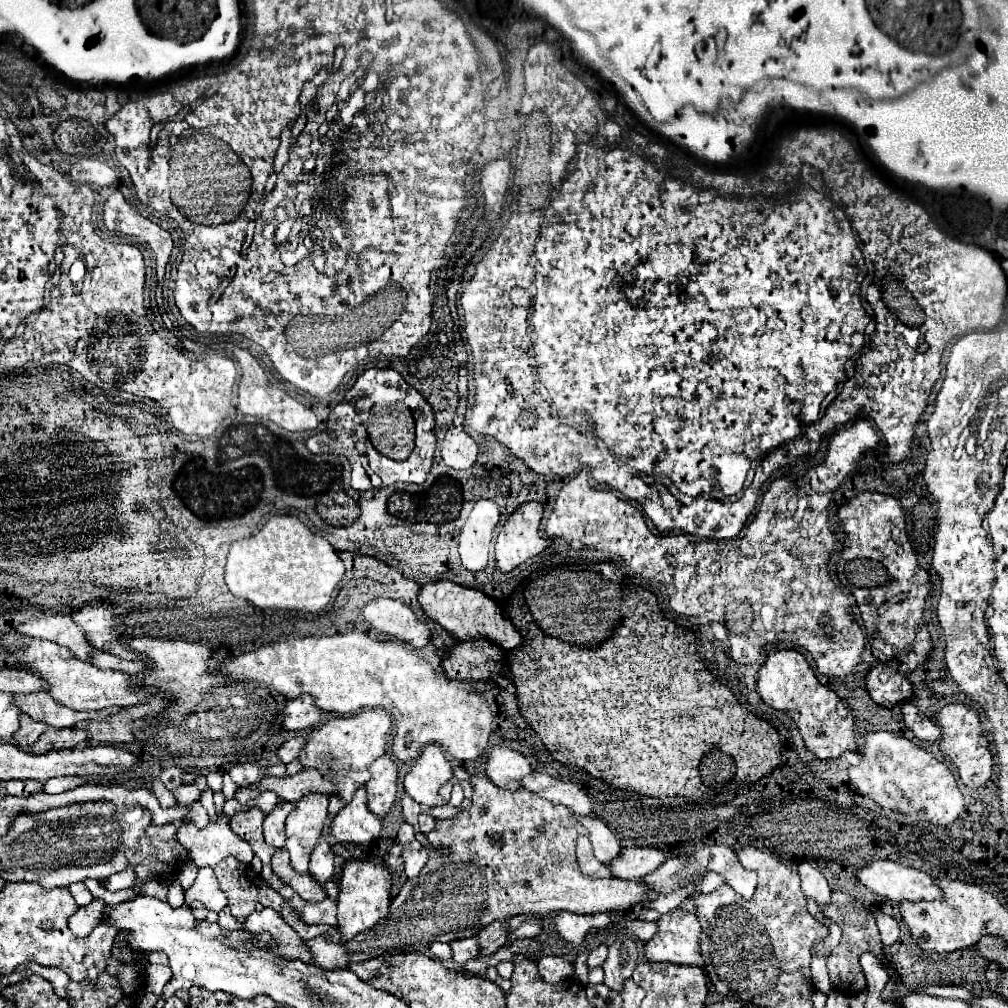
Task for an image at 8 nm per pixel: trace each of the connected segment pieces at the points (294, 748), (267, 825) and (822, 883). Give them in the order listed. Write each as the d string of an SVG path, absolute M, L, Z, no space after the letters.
M295 736L295 738L287 740L287 742L277 750L277 756L279 756L281 762L289 764L289 762L297 760L301 748L305 748L305 738L303 738L303 736Z
M279 802L275 806L275 810L265 816L263 836L265 836L265 842L269 846L275 846L275 848L283 848L285 846L285 818L289 816L291 810L293 810L293 804Z
M809 862L799 864L799 876L801 876L801 890L807 898L813 898L817 904L829 904L831 900L831 888L825 880L825 876Z

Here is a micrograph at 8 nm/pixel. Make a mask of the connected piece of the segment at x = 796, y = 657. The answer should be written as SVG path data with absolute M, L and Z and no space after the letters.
M795 650L769 652L765 666L759 670L757 692L765 704L789 714L795 720L807 750L811 750L817 758L839 758L845 750L851 752L857 750L851 708L835 692L819 684L819 680L813 676L811 666L799 652Z

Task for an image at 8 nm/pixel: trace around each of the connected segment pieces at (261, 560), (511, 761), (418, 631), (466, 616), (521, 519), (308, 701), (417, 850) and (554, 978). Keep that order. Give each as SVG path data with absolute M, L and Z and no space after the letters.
M277 514L255 536L231 544L225 584L231 594L249 600L257 608L319 612L329 604L343 572L345 566L339 554L323 536L313 534L297 516Z
M495 746L489 752L485 772L493 784L497 784L499 788L515 792L521 788L521 780L529 772L533 772L533 768L523 754L509 750L509 748Z
M375 598L361 608L361 616L371 630L395 636L415 648L423 648L429 642L431 632L427 624L417 620L413 610L399 600Z
M437 580L437 582L421 586L421 590L417 594L417 602L423 608L427 618L435 620L457 640L469 640L475 636L483 636L505 650L513 650L513 648L521 646L521 636L515 630L515 626L503 616L501 606L479 590L465 588L465 586L449 582L449 580Z
M525 502L505 522L497 538L497 566L509 572L527 558L543 552L551 540L541 534L543 504Z
M299 696L287 700L283 714L285 714L283 718L285 730L313 730L325 718L325 712L317 708L313 696Z
M409 842L409 844L403 844L403 852L401 852L401 858L403 858L403 864L405 864L405 874L407 878L413 878L421 872L421 868L427 864L427 850L417 842Z
M549 954L539 960L539 974L545 982L555 984L561 980L571 980L575 976L575 966L565 954Z

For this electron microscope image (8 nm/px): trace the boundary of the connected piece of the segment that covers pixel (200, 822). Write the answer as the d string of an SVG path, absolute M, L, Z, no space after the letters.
M195 804L193 808L195 808L195 810L193 810L193 814L191 814L191 818L189 818L189 820L191 820L191 822L195 822L195 826L197 826L197 828L205 826L205 824L209 822L209 816L207 816L205 808L203 808L201 804Z

